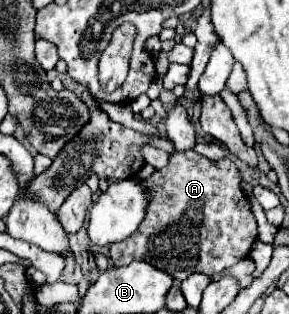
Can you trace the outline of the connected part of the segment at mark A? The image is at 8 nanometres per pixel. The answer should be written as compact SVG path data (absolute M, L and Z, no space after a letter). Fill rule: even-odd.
M196 151L172 153L168 165L158 169L148 179L156 179L154 181L156 197L148 205L148 211L146 211L144 221L140 223L140 229L136 229L136 233L132 233L132 237L118 241L116 245L110 245L110 259L116 267L130 265L132 261L146 261L146 263L152 263L154 267L170 273L176 281L182 281L182 279L190 277L192 273L206 273L212 277L212 275L222 273L224 269L232 267L234 263L242 261L248 255L248 251L258 235L256 219L254 219L254 215L250 211L250 203L240 187L242 177L240 177L236 165L228 157L224 157L222 161L210 161L202 155L198 155Z

